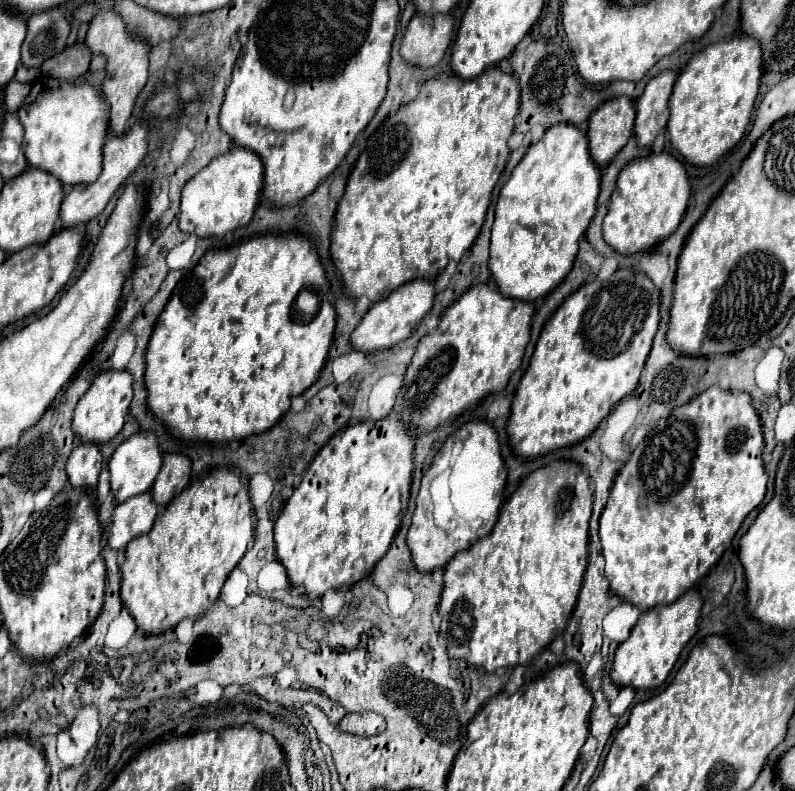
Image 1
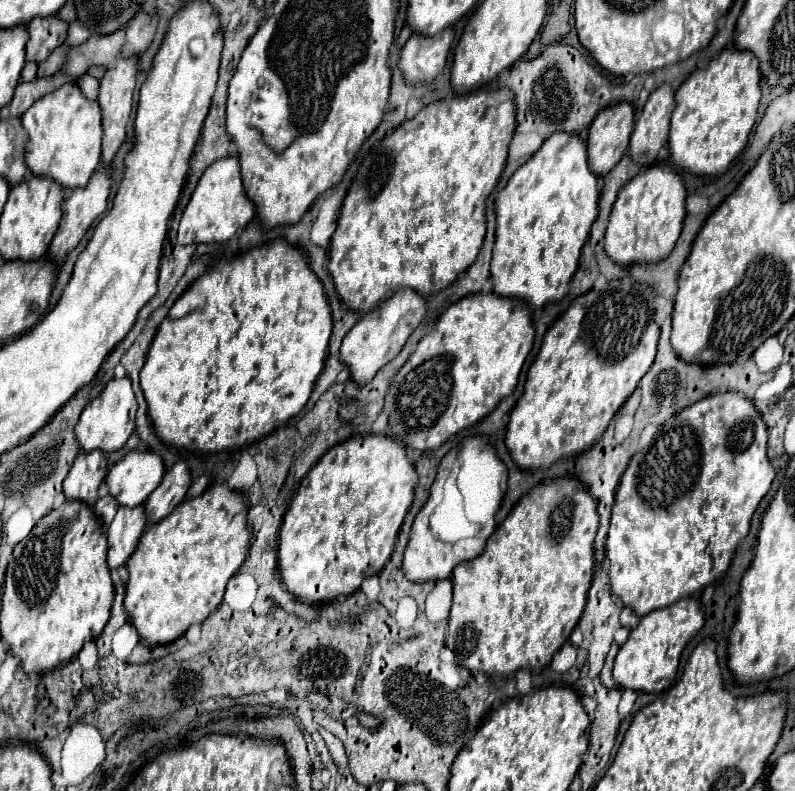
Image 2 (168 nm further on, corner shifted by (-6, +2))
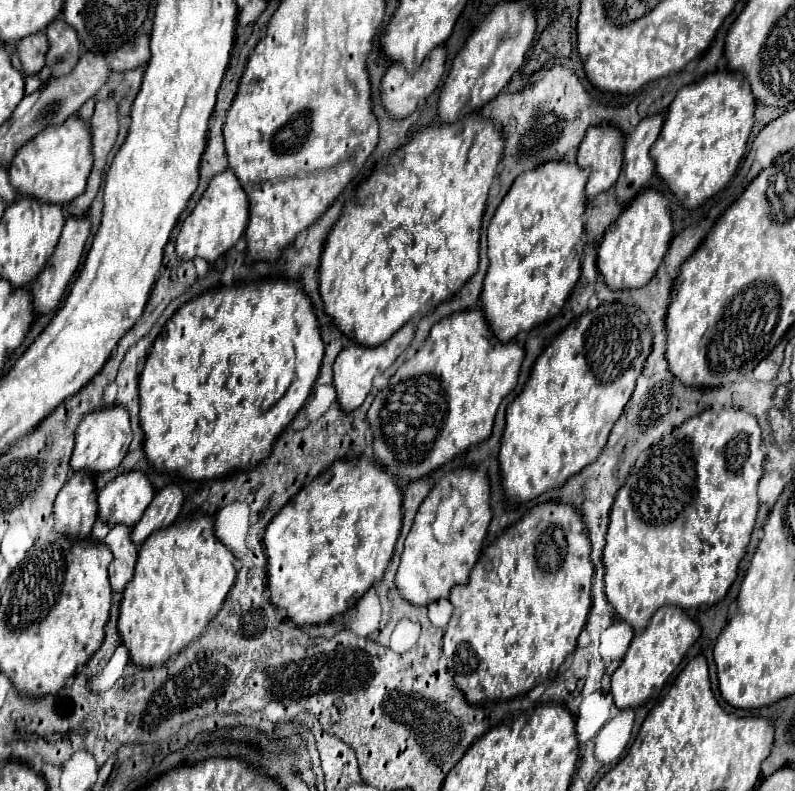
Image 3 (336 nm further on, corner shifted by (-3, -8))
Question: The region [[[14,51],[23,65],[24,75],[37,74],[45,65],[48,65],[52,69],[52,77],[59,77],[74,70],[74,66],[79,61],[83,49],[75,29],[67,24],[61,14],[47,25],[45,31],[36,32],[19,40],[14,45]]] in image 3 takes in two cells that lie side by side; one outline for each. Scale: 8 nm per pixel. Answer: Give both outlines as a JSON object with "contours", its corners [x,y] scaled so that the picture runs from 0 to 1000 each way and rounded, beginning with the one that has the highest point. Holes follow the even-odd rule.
{"contours":[[[[77,18],[59,32],[55,40],[60,49],[58,82],[65,87],[65,97],[81,96],[89,92],[89,88],[93,88],[93,83],[99,77],[101,68],[104,64],[94,37],[84,30],[84,27],[81,25]]],[[[55,39],[33,46],[18,57],[18,64],[29,82],[30,95],[47,94],[58,82],[60,49]]]]}

